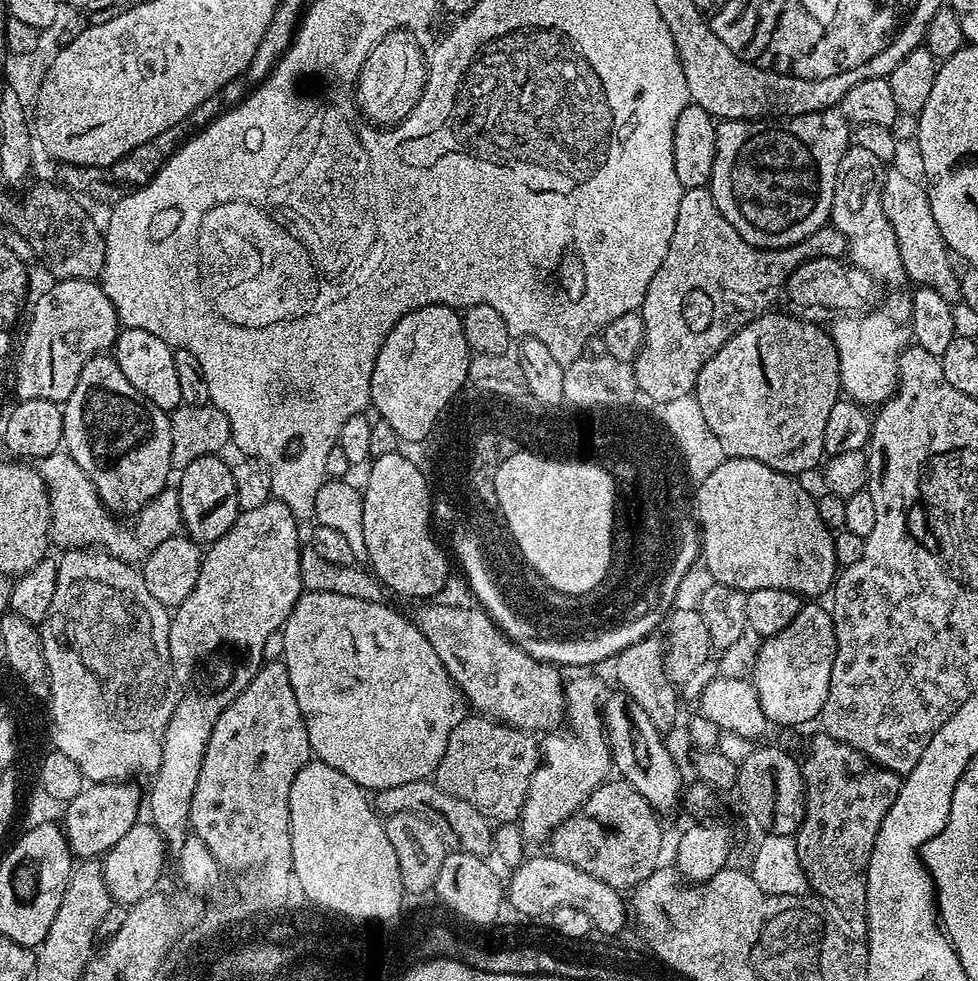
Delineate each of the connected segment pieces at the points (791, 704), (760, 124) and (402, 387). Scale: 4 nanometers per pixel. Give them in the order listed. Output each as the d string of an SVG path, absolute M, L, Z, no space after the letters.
M805 603L794 622L790 622L786 630L767 637L756 652L756 665L750 679L769 725L781 724L784 728L792 728L795 724L808 724L811 720L813 723L826 702L830 670L834 670L836 635L831 611L816 604L819 603Z
M836 108L801 116L758 120L721 120L716 125L716 153L710 187L718 210L756 248L785 248L829 223L838 162L850 146L850 125Z
M445 304L422 306L406 314L390 330L378 358L370 386L371 407L376 409L383 423L392 427L401 441L428 432L428 424L441 411L444 401L468 384L470 349L464 333L461 313Z

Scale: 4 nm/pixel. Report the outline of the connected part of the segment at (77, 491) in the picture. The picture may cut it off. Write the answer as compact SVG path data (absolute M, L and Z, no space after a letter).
M61 450L52 455L39 459L38 471L48 490L48 501L51 504L51 530L49 537L53 545L60 546L62 550L73 548L94 548L98 547L108 552L112 557L131 564L143 563L146 557L153 550L157 549L166 539L177 535L183 527L181 518L181 506L179 491L174 488L167 488L159 492L147 506L140 509L133 515L133 518L119 520L100 500L96 487L90 482L88 476L67 451Z

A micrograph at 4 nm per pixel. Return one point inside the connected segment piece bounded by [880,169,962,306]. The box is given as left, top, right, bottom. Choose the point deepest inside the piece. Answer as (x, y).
(925, 255)

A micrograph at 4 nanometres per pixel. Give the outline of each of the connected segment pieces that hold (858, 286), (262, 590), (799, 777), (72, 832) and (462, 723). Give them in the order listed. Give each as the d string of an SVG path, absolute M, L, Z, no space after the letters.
M819 256L798 266L788 276L786 296L800 308L837 308L840 314L861 314L875 308L882 300L882 288L864 269L840 258Z
M275 498L262 502L262 506L257 506L255 510L241 512L240 517L234 522L234 526L230 526L230 530L226 530L226 534L222 534L222 538L218 538L213 544L207 545L204 552L204 561L198 574L198 582L194 582L194 590L190 590L190 598L186 598L186 602L179 604L171 613L168 621L170 658L172 659L172 669L176 675L180 693L176 701L174 714L170 714L166 734L162 738L162 762L151 777L152 789L146 792L147 819L158 830L158 834L164 840L165 849L169 853L178 854L182 850L182 844L186 842L186 838L190 835L190 825L188 823L190 802L194 798L194 786L198 786L198 774L202 770L202 758L206 754L206 742L210 742L210 730L214 730L214 722L218 722L218 714L222 714L222 710L226 710L226 706L230 706L234 702L234 698L238 698L238 694L242 694L242 690L246 690L246 686L250 686L254 674L258 674L261 664L265 663L264 647L266 646L266 638L270 638L270 634L283 629L284 623L288 621L288 615L292 613L298 598L302 595L302 585L300 583L300 549L302 541L300 541L299 527L301 528L301 525L298 523L296 515L290 510L290 506L286 506Z
M753 747L750 758L738 765L734 792L735 795L740 795L741 806L752 815L752 820L761 828L761 833L795 837L804 817L804 770L801 761L795 760L786 749Z
M132 782L89 783L78 798L67 801L62 827L73 857L81 861L103 857L126 830L138 823L139 816L136 815L142 812L142 792L134 785Z
M483 714L471 715L453 724L446 754L442 754L442 762L438 762L434 773L434 782L446 790L446 794L470 802L470 806L490 822L519 821L530 778L542 759L537 737Z

